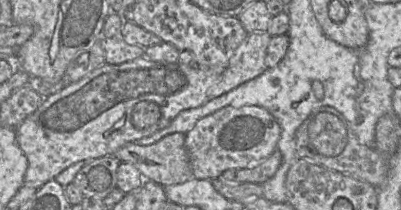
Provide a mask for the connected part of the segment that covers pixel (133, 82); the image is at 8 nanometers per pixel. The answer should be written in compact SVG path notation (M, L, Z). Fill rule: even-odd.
M267 31L249 33L226 67L201 69L180 62L153 61L142 56L122 64L104 63L79 81L67 83L61 90L45 98L39 108L16 129L18 145L28 161L24 184L40 188L77 162L114 155L123 145L166 128L181 111L202 106L256 78L267 70L265 57L271 37Z

